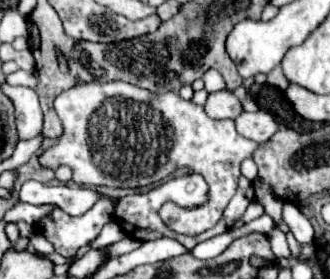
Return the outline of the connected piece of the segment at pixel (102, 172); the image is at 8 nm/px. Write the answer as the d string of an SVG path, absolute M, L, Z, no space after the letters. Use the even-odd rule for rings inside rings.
M85 82L81 86L73 86L55 100L55 112L61 118L63 134L55 140L51 148L41 152L39 164L51 170L57 170L59 166L69 166L73 170L75 184L91 188L137 188L159 182L161 178L167 178L179 168L187 168L189 174L201 174L209 182L207 204L193 208L191 212L183 212L183 218L167 218L167 228L185 236L197 236L219 222L225 206L235 194L237 180L241 176L241 162L245 158L251 158L259 146L257 142L239 136L233 120L213 120L205 114L203 106L191 100L183 100L177 92L151 94L127 82Z

